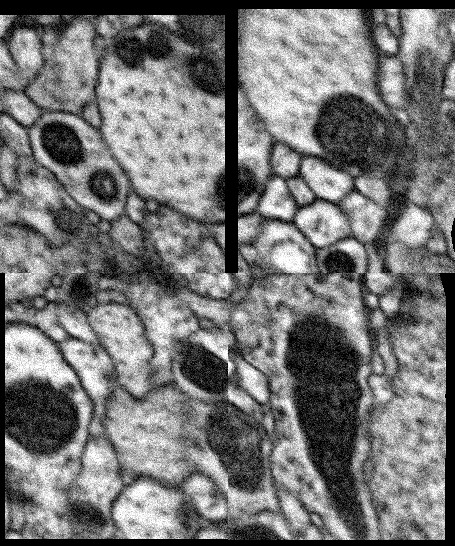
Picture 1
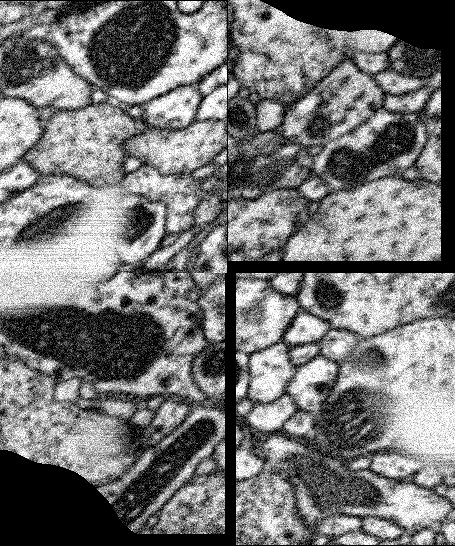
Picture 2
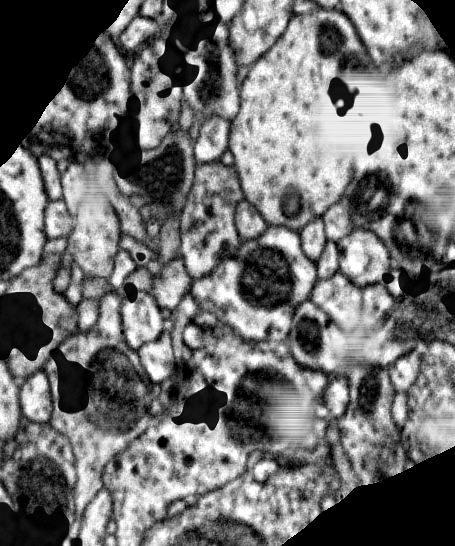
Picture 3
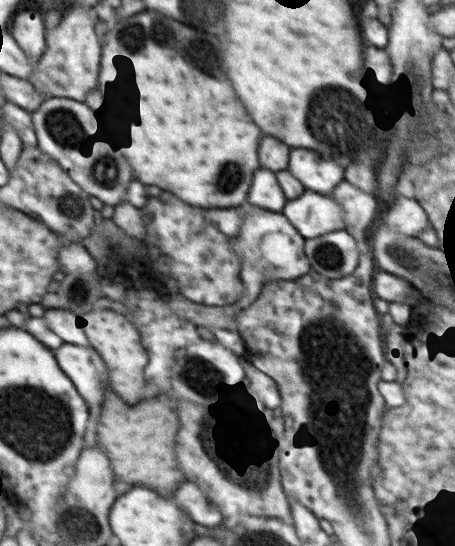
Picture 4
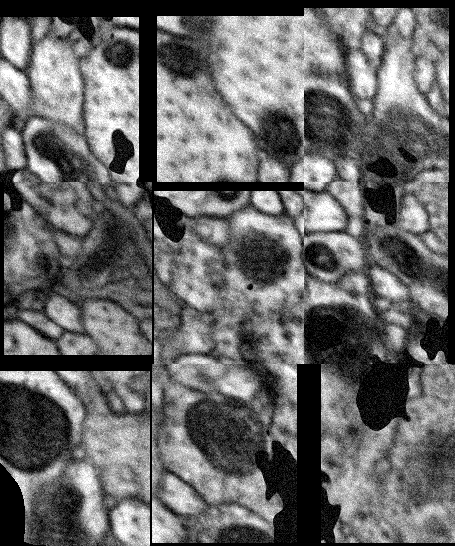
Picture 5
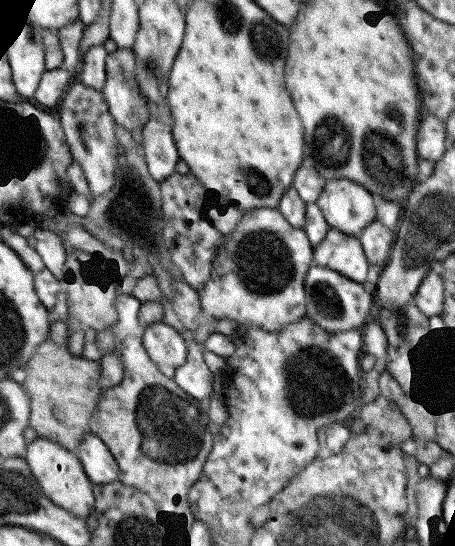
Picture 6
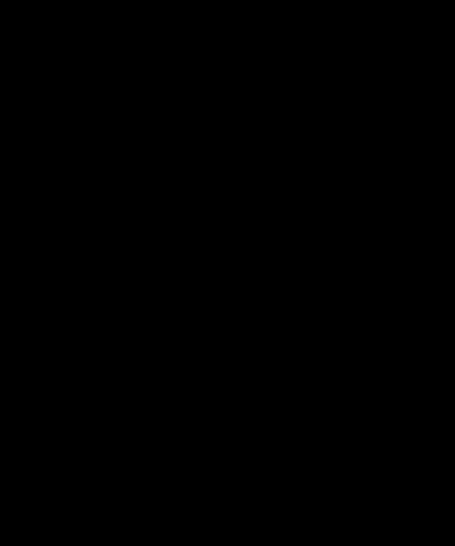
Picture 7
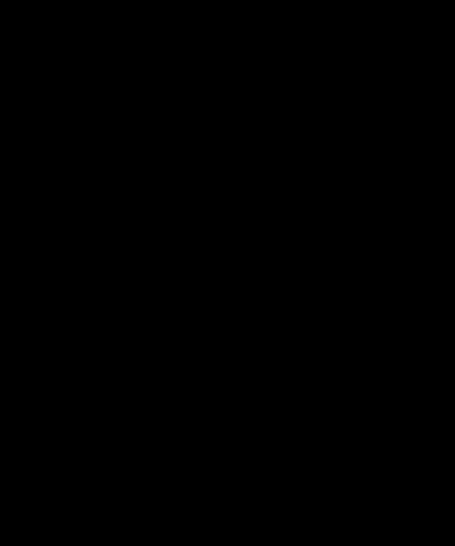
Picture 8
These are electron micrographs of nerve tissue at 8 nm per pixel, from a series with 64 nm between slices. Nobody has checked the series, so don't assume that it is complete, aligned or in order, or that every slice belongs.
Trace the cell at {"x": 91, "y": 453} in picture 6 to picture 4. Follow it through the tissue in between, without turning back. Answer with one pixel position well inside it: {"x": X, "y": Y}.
{"x": 196, "y": 501}

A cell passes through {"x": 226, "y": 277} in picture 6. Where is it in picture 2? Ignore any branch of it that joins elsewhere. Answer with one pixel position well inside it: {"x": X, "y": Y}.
{"x": 252, "y": 316}

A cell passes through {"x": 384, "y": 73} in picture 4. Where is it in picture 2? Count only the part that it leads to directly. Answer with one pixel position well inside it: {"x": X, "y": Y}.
{"x": 389, "y": 465}

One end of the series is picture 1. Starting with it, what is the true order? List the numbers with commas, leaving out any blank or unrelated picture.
1, 4, 2, 5, 3, 6

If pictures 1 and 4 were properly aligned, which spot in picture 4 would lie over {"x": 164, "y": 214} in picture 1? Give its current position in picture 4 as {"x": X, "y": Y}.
{"x": 167, "y": 200}

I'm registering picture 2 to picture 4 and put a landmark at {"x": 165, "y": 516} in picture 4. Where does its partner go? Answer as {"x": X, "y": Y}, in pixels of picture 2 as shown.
{"x": 7, "y": 152}

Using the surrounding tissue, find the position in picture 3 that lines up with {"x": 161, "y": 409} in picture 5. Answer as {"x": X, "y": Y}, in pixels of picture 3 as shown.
{"x": 86, "y": 329}

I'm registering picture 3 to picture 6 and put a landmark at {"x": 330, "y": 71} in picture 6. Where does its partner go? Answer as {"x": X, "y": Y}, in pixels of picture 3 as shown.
{"x": 400, "y": 127}

